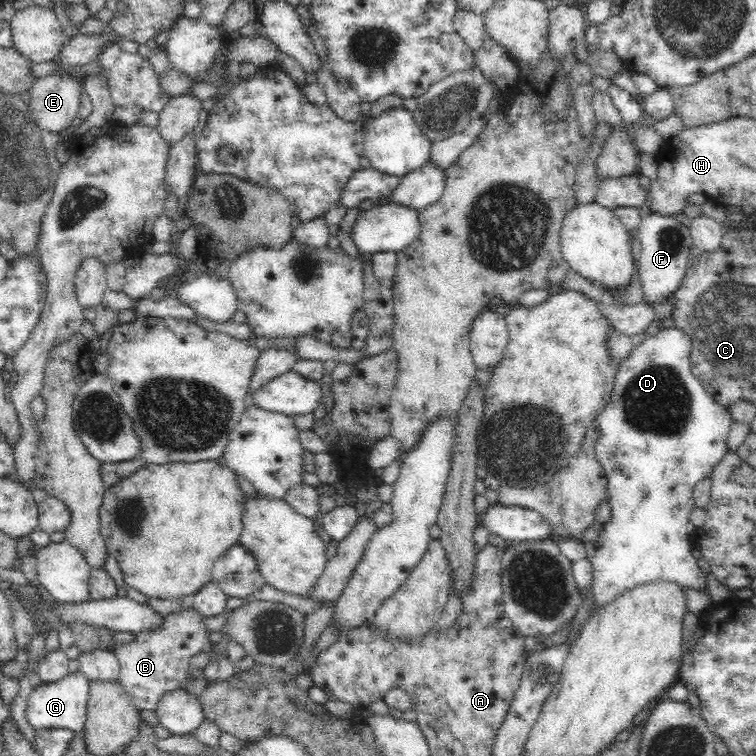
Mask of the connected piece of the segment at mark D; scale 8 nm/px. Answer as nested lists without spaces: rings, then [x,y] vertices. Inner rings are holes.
[[[662,327],[656,331],[654,336],[648,335],[618,367],[610,402],[601,410],[600,415],[594,420],[590,428],[596,436],[594,442],[595,455],[598,462],[602,465],[607,478],[607,500],[611,505],[611,518],[609,523],[599,527],[600,534],[595,542],[585,543],[586,558],[593,566],[593,579],[590,584],[590,588],[592,589],[590,591],[593,593],[592,600],[595,608],[592,612],[609,603],[611,600],[614,600],[622,591],[646,583],[668,581],[676,582],[686,589],[706,590],[707,588],[706,575],[702,572],[696,558],[692,555],[693,549],[691,549],[692,544],[690,544],[690,538],[694,536],[696,528],[689,522],[689,516],[695,507],[693,493],[698,482],[711,475],[714,466],[729,451],[727,438],[728,434],[730,434],[730,426],[734,421],[731,418],[728,407],[715,402],[714,398],[708,395],[705,387],[692,375],[691,351],[692,341],[690,341],[690,335],[678,327]]]

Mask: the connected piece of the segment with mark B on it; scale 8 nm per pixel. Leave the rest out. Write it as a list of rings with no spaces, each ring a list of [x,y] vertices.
[[[189,602],[187,609],[164,616],[160,631],[139,633],[136,640],[114,648],[114,655],[120,663],[119,681],[134,699],[139,713],[155,711],[160,697],[165,692],[180,688],[191,675],[190,659],[211,644],[210,630],[202,622],[203,617]]]

